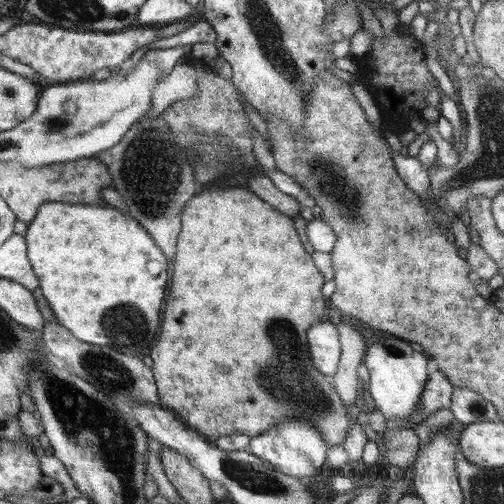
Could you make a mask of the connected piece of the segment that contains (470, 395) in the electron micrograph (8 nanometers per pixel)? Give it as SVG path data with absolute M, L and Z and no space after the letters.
M455 387L450 410L456 420L466 425L473 422L502 421L492 403L466 387Z

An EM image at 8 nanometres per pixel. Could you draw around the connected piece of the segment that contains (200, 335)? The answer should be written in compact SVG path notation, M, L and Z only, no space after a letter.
M208 185L187 203L182 213L182 232L180 236L180 254L175 254L172 262L172 284L168 289L167 305L164 307L163 324L160 325L160 338L149 351L155 383L158 386L159 402L164 409L170 410L186 426L213 441L226 434L246 434L254 437L270 430L280 422L310 422L324 434L324 439L332 446L342 444L348 430L354 426L355 409L340 398L335 387L326 380L326 375L314 366L311 359L311 347L307 342L306 330L315 322L322 320L326 312L326 297L322 296L324 276L314 266L312 256L306 252L300 242L298 232L294 230L294 220L266 204L255 192L242 185Z

